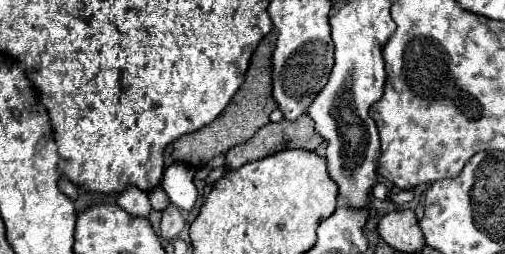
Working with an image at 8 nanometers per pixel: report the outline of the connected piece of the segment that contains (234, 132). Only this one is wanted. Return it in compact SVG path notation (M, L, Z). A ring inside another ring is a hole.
M271 31L257 47L257 51L253 53L249 71L245 75L245 83L243 87L235 93L235 97L231 99L231 103L227 105L227 109L207 127L189 133L181 139L177 139L173 143L173 159L181 161L181 163L189 163L194 169L205 167L211 159L215 159L221 153L227 153L231 147L245 143L247 139L251 139L263 125L269 123L269 115L277 109L277 103L273 99L271 93L271 55L273 55L273 47L277 43L277 31Z

